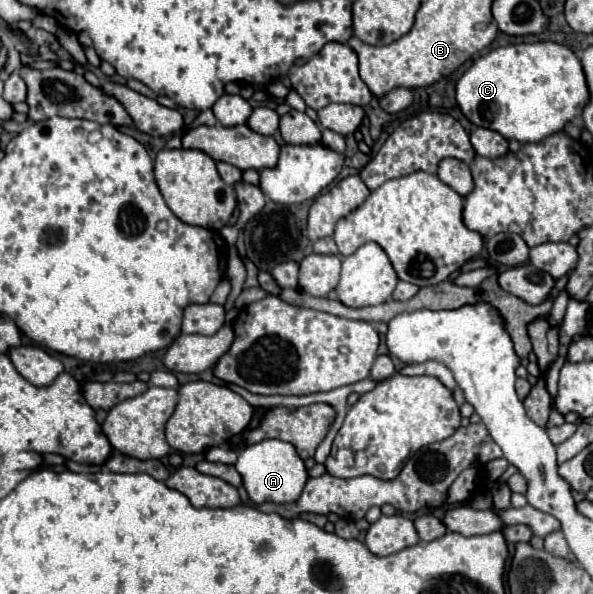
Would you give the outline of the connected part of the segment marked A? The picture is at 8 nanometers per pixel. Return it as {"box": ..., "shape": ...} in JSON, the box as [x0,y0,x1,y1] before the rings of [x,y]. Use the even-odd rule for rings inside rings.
{"box":[234,440,308,504],"shape":[[[262,440],[258,444],[242,448],[242,452],[238,454],[238,462],[234,466],[242,474],[244,488],[250,500],[256,504],[296,502],[298,494],[302,494],[304,484],[308,480],[308,472],[302,458],[298,458],[298,452],[294,450],[294,446],[282,440]]]}

